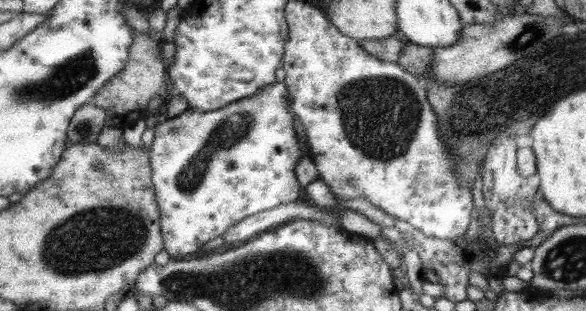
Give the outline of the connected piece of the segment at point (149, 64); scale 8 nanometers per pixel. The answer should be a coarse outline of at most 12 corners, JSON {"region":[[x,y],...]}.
{"region":[[134,29],[124,71],[91,101],[122,130],[165,98],[159,40]]}

